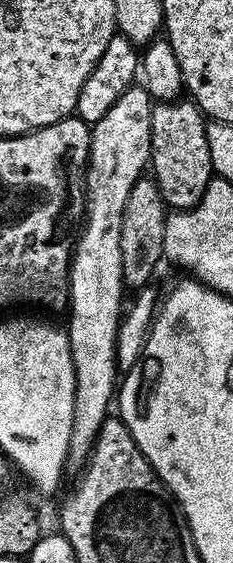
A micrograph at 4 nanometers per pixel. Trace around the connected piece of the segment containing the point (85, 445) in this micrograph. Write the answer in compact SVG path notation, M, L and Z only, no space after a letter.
M135 83L130 86L120 99L112 105L108 115L100 119L90 130L90 156L88 164L84 170L84 185L86 181L86 222L82 225L82 234L79 235L78 241L73 242L72 252L70 254L70 299L68 302L68 314L70 313L70 325L68 324L68 336L70 339L70 354L72 355L72 367L74 368L74 398L72 399L72 435L68 439L68 456L66 456L66 469L72 471L81 470L85 466L90 452L94 449L96 439L100 435L100 427L106 422L107 417L111 416L112 406L116 401L116 382L120 377L120 370L115 361L116 357L116 335L118 326L124 316L124 301L122 305L122 293L124 286L122 283L122 264L120 263L120 219L124 219L124 203L128 203L128 191L132 191L134 184L138 182L139 177L147 172L150 163L150 144L152 143L152 111L155 102L152 100L150 93L141 84Z

